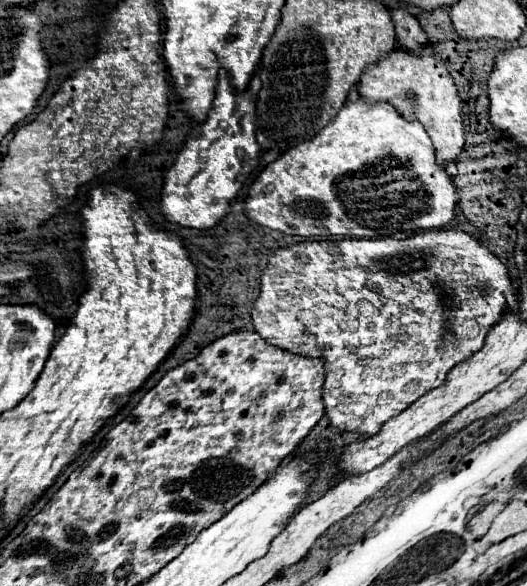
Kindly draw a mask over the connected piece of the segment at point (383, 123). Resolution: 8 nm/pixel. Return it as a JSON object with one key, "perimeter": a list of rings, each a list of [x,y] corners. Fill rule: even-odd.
{"perimeter":[[[361,94],[353,100],[347,100],[343,104],[343,108],[339,110],[339,114],[323,128],[317,132],[317,136],[289,148],[285,154],[281,154],[275,162],[271,162],[253,182],[253,186],[249,188],[249,196],[245,202],[245,212],[253,222],[259,222],[261,226],[285,232],[285,234],[299,234],[299,236],[351,236],[351,238],[385,238],[385,236],[393,236],[393,234],[413,234],[417,230],[439,230],[439,228],[447,228],[453,218],[455,218],[455,208],[459,202],[459,188],[453,182],[453,178],[447,174],[445,168],[439,166],[437,162],[437,154],[435,154],[435,146],[431,142],[431,138],[427,136],[425,128],[421,122],[417,120],[407,120],[403,116],[399,116],[399,110],[395,110],[393,106],[389,106],[389,102],[377,102],[377,104],[369,104]],[[399,154],[409,154],[409,166],[401,166],[399,162]]]}

